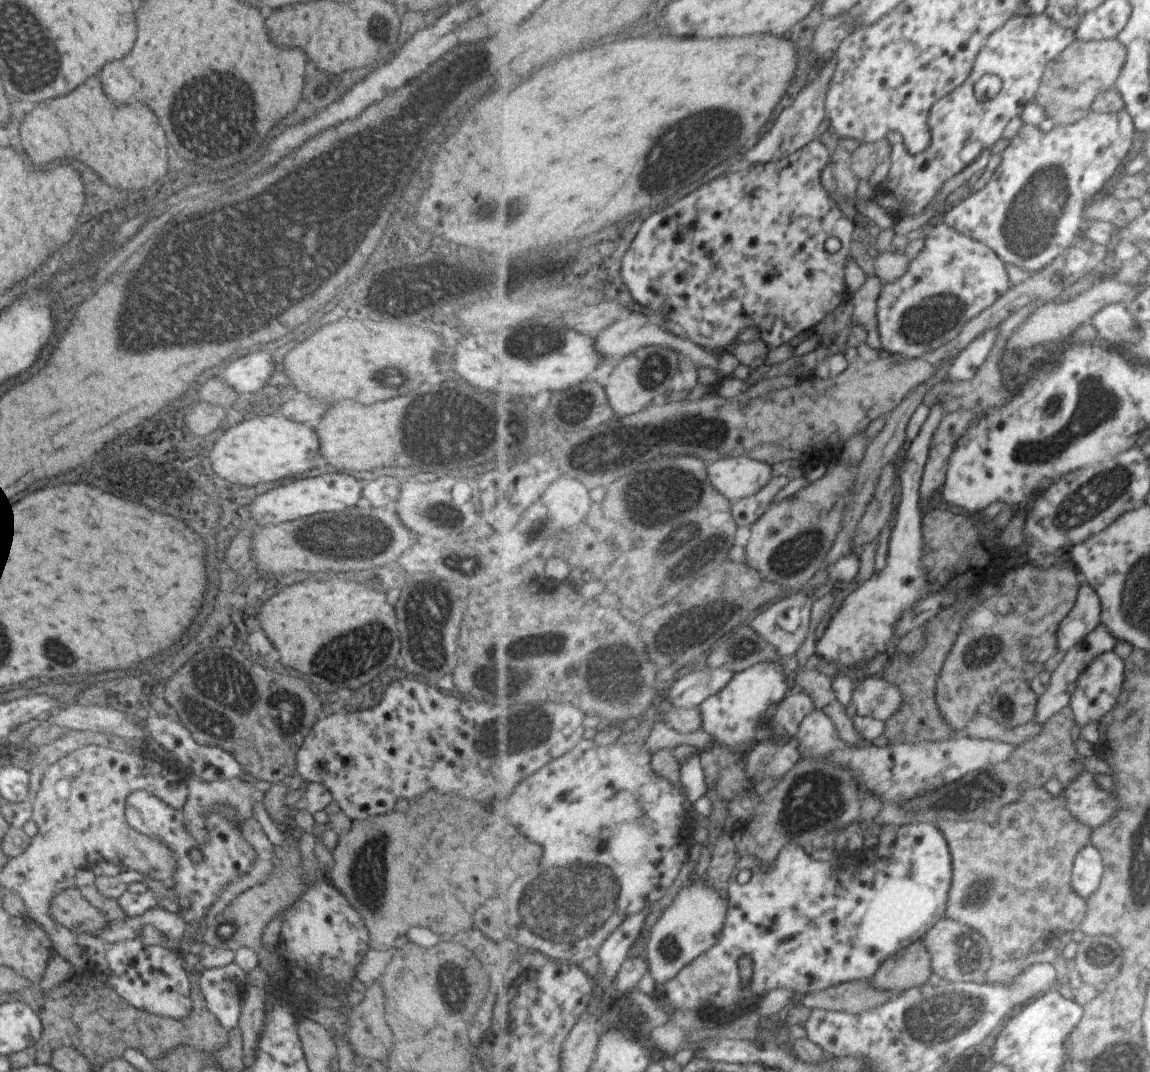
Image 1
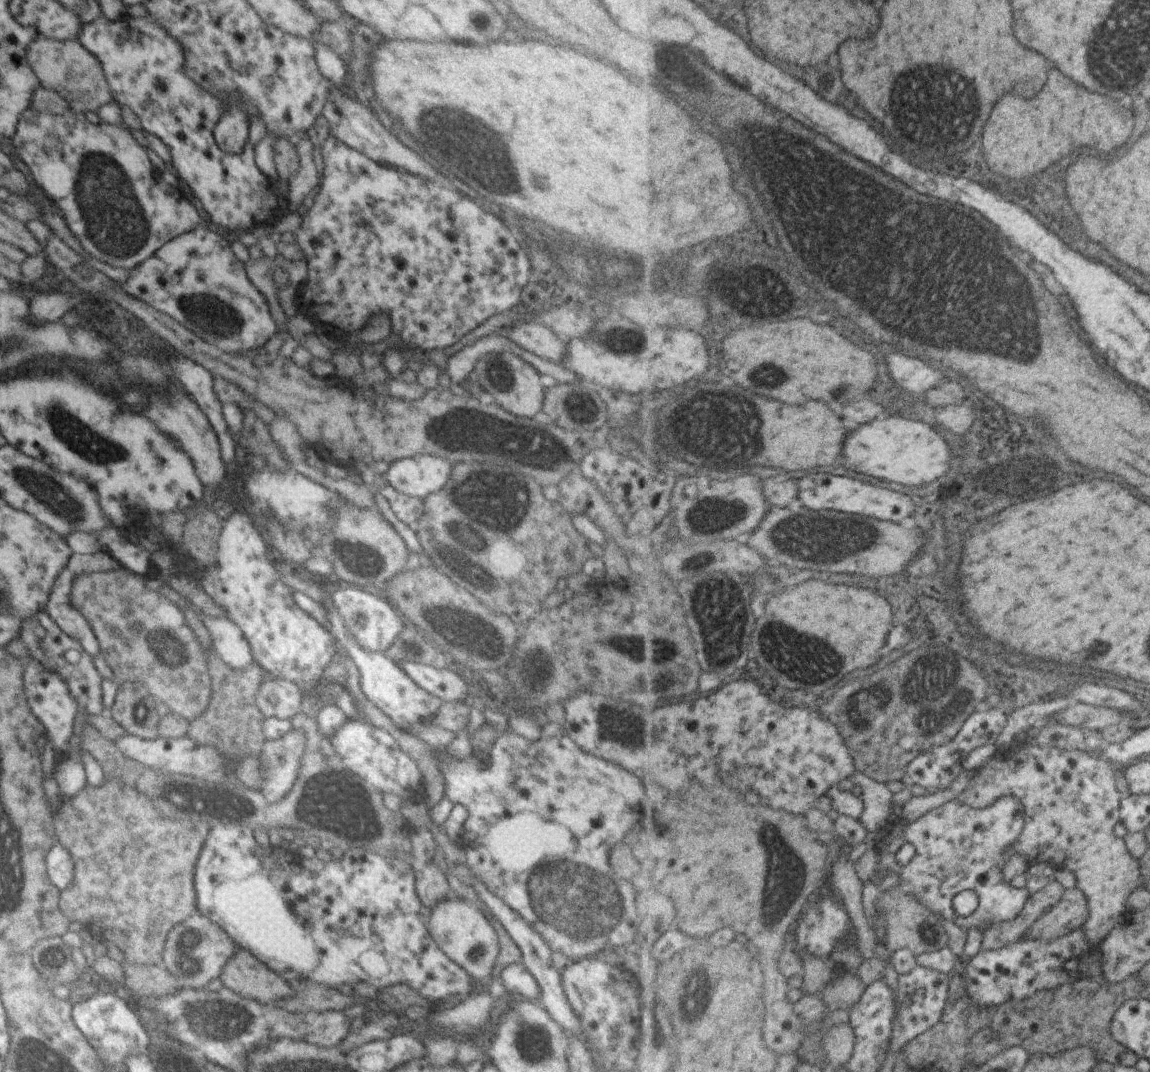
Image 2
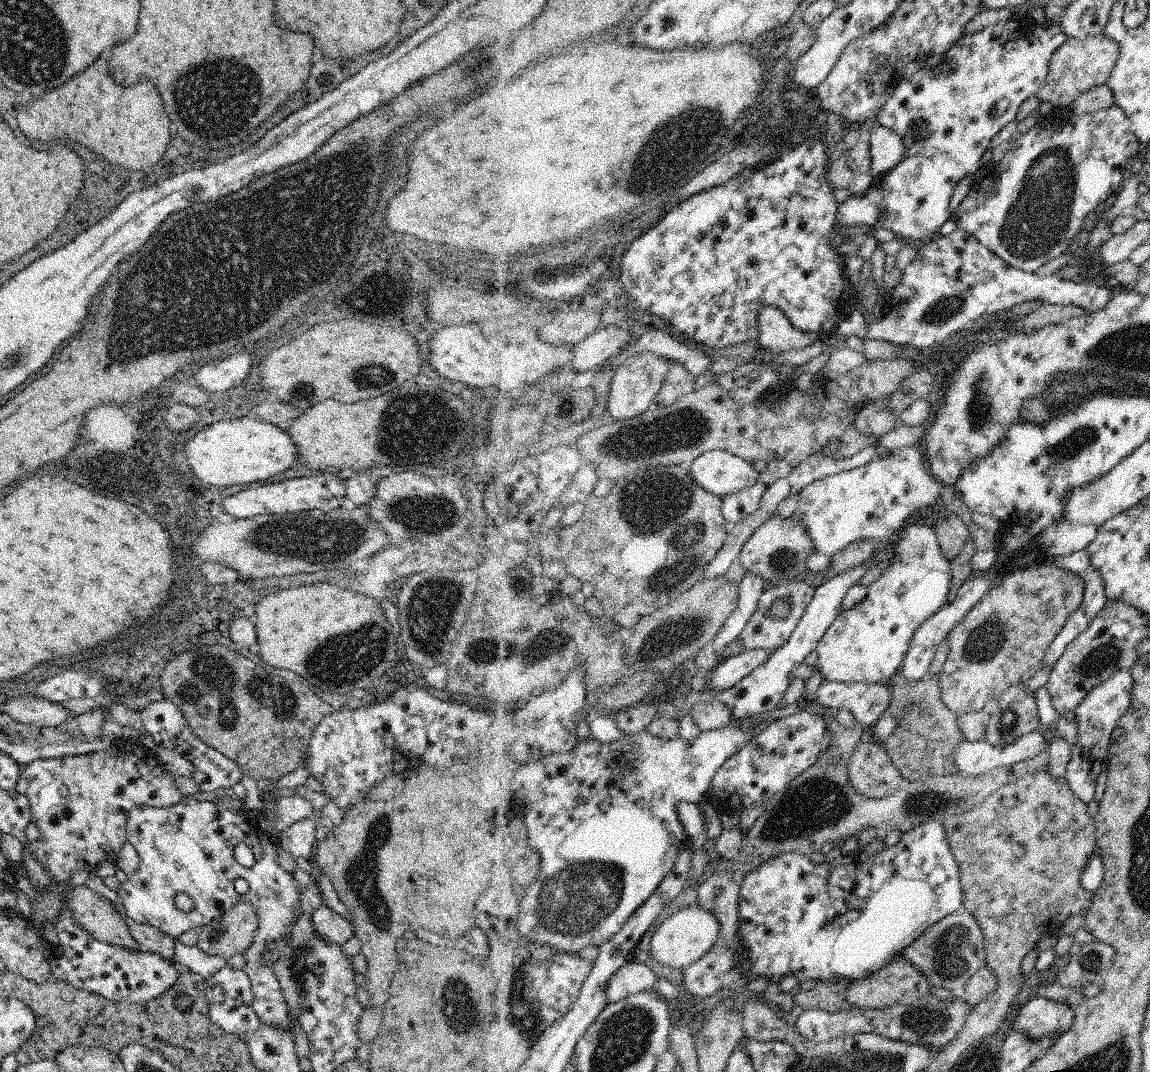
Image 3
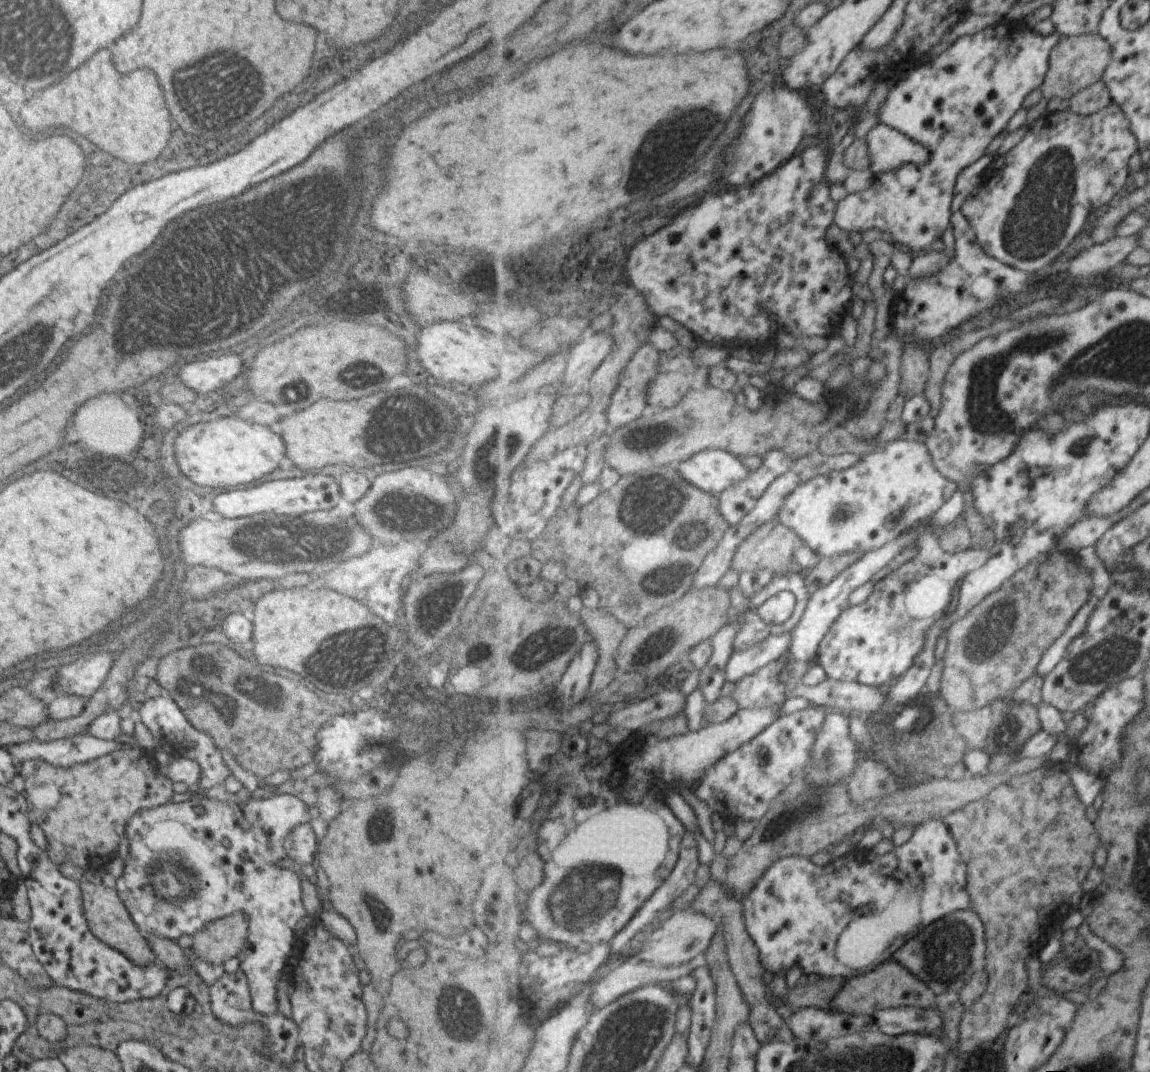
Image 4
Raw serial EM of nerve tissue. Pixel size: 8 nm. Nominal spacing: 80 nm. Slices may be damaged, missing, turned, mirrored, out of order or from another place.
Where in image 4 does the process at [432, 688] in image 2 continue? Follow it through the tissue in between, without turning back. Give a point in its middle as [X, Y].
[746, 663]

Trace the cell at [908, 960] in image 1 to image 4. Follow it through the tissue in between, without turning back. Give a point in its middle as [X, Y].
[891, 986]

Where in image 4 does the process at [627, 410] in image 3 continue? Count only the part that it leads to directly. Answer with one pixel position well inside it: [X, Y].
[631, 396]

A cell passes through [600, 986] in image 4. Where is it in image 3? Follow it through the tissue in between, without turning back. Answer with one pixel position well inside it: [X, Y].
[634, 978]

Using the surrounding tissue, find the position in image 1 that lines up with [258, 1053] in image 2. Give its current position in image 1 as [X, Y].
[891, 1053]

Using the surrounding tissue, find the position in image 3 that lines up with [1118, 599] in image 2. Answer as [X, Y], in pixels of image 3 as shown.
[31, 599]

